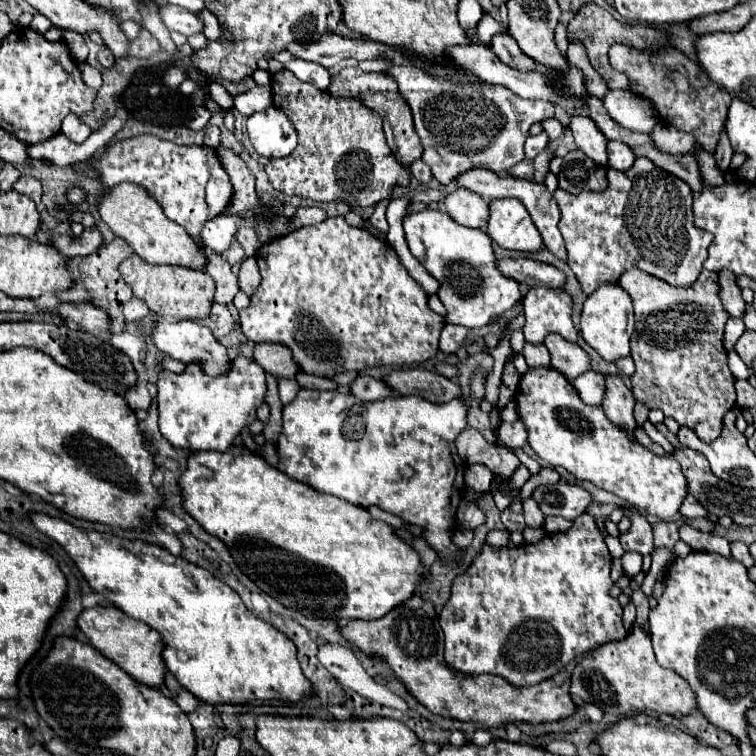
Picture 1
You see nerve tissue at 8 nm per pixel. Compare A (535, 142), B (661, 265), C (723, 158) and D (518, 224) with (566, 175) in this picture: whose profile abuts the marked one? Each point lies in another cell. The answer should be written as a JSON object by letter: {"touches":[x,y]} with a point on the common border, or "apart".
{"A":"apart","B":{"touches":[588,190]},"C":"apart","D":"apart"}

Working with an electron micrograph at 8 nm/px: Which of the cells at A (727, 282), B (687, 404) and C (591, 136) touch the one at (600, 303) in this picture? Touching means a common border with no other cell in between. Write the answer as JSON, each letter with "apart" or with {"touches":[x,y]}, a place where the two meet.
{"A":"apart","B":{"touches":[633,314]},"C":"apart"}

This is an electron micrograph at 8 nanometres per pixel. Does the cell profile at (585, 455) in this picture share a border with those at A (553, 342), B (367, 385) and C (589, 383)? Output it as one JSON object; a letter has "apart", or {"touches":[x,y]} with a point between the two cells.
{"A":{"touches":[562,374]},"B":"apart","C":{"touches":[582,399]}}

